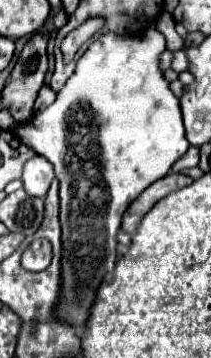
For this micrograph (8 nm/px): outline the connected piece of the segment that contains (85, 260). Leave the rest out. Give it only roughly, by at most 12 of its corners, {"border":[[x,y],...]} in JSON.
{"border":[[106,33],[18,125],[86,327],[128,205],[188,151],[162,33]]}

